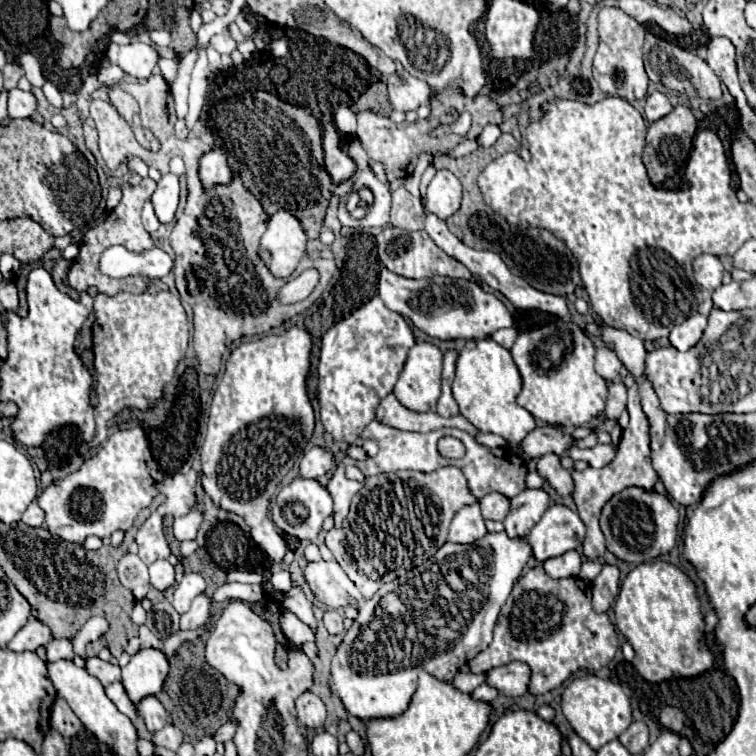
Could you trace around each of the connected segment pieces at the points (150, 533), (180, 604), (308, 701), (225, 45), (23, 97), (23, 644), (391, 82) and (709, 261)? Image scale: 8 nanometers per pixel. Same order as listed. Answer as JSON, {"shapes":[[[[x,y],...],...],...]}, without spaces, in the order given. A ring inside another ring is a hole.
{"shapes":[[[[159,506],[139,528],[137,532],[137,544],[139,544],[139,558],[149,565],[157,558],[169,558],[171,550],[163,532],[163,514],[165,506]]],[[[185,572],[181,582],[175,586],[175,592],[173,592],[173,608],[183,614],[189,610],[189,604],[195,596],[199,596],[201,592],[205,590],[205,580],[195,574],[195,572]]],[[[305,692],[305,694],[301,694],[297,698],[295,706],[297,706],[299,720],[307,728],[323,730],[323,724],[325,724],[325,718],[327,718],[327,710],[325,710],[325,704],[321,702],[319,696],[315,696],[313,692]]],[[[217,34],[211,38],[211,46],[221,54],[231,54],[237,48],[237,42],[229,34]]],[[[19,88],[9,90],[9,116],[11,118],[31,118],[37,112],[37,98],[33,92],[23,92]]],[[[29,618],[29,622],[15,634],[15,638],[7,644],[7,650],[13,652],[35,652],[39,646],[45,646],[47,642],[51,642],[51,630],[39,622],[37,618]]],[[[405,70],[391,74],[387,78],[387,86],[389,86],[389,100],[395,110],[409,112],[417,110],[421,104],[429,104],[431,96],[429,84],[425,80],[411,76]]],[[[701,254],[693,260],[693,272],[695,272],[695,280],[699,286],[703,286],[707,290],[715,290],[721,286],[721,278],[723,278],[725,268],[717,256]]]]}

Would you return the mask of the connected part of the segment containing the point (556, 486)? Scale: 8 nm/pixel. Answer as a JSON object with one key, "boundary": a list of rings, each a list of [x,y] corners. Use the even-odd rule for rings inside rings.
{"boundary":[[[555,454],[541,456],[541,458],[537,460],[535,472],[537,472],[559,496],[571,496],[571,494],[573,494],[573,488],[575,488],[573,478],[569,478],[569,472],[561,466],[559,456],[555,456]]]}

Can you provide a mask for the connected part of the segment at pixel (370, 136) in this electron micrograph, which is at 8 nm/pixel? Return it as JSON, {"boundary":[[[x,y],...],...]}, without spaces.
{"boundary":[[[445,102],[433,104],[431,118],[419,120],[415,124],[409,124],[409,126],[401,126],[401,128],[395,122],[391,122],[388,117],[379,116],[379,114],[375,114],[371,110],[363,110],[363,112],[357,114],[357,136],[359,136],[361,144],[363,144],[363,148],[367,150],[369,158],[383,162],[385,172],[387,172],[387,180],[393,182],[397,178],[407,178],[413,172],[413,168],[417,166],[419,154],[423,154],[423,152],[431,154],[435,150],[447,152],[449,148],[463,142],[463,136],[457,136],[457,134],[445,134],[441,138],[435,138],[435,136],[429,134],[433,128],[437,128],[441,124],[449,124],[453,120],[455,120],[455,106],[449,106]]]}

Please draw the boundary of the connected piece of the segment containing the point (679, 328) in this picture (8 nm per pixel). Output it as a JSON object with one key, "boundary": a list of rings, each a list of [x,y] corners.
{"boundary":[[[695,314],[695,316],[687,318],[685,322],[677,324],[677,326],[671,330],[669,342],[671,342],[677,350],[685,352],[685,350],[693,348],[693,346],[699,342],[699,338],[701,338],[705,326],[707,326],[707,318],[701,316],[701,314]]]}

